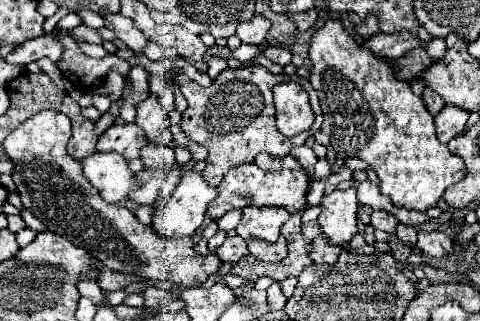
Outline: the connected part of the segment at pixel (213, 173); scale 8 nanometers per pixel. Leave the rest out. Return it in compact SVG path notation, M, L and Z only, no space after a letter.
M253 65L253 67L243 67L243 69L221 71L213 79L211 87L199 87L197 83L189 81L189 77L179 69L173 71L173 79L189 103L187 111L181 117L181 129L191 141L201 143L209 151L209 155L205 159L207 167L201 175L211 187L217 187L231 167L241 165L241 163L251 163L257 153L269 153L271 157L285 157L295 147L295 139L281 135L275 127L273 93L271 93L273 85L277 85L281 81L297 81L303 87L307 87L307 93L311 97L311 107L315 113L315 121L313 121L311 129L303 133L303 143L307 137L311 137L315 131L319 131L321 123L323 123L323 113L319 107L317 93L313 91L313 87L307 79L301 79L297 75L285 75L285 73L273 75L265 67Z

